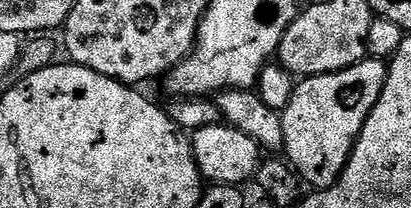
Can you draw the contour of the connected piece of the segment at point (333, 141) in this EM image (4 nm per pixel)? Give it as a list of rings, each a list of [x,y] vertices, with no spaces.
[[[367,58],[351,68],[323,76],[307,76],[293,85],[290,101],[281,110],[284,126],[285,159],[314,190],[331,188],[350,160],[352,150],[364,130],[368,114],[384,90],[385,60]]]

